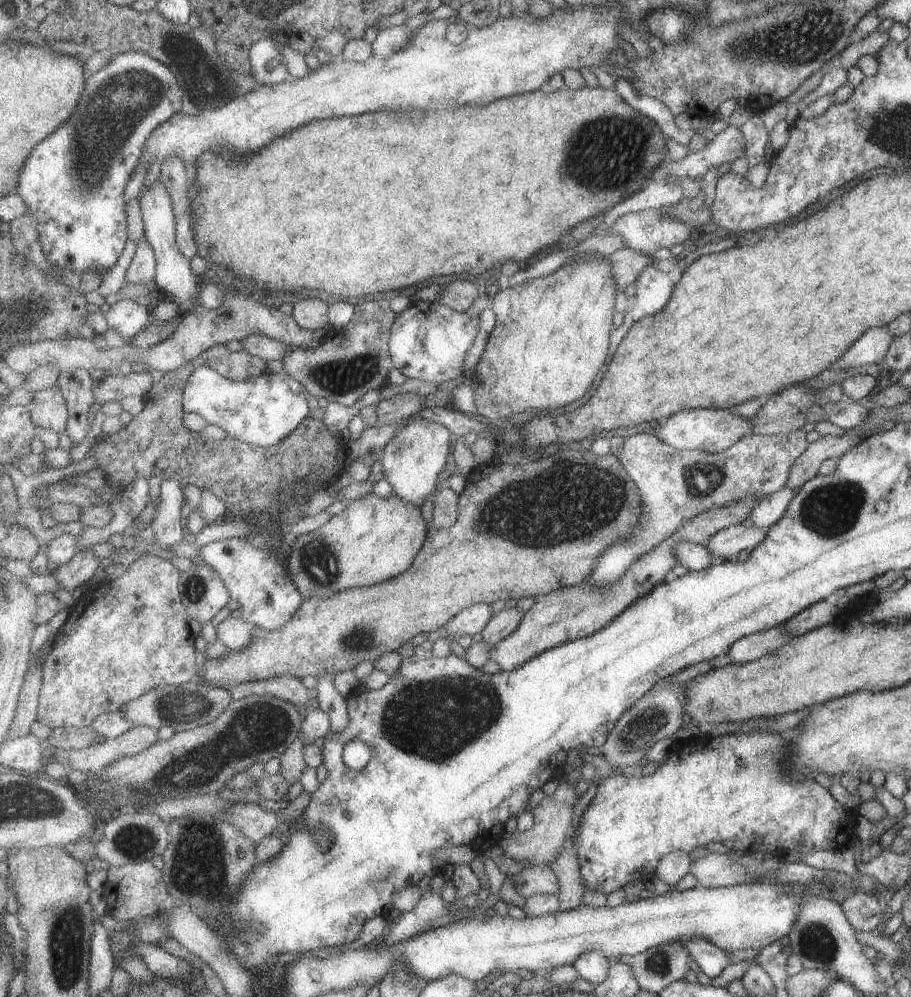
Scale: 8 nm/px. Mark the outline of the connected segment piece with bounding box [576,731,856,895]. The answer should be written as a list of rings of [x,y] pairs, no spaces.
[[[736,732],[736,734],[708,736],[693,740],[690,743],[673,743],[668,751],[664,762],[660,764],[660,768],[650,774],[650,776],[625,776],[619,772],[604,773],[602,784],[592,796],[588,810],[582,814],[582,820],[576,828],[576,850],[578,850],[578,860],[580,863],[580,874],[582,880],[590,890],[602,892],[609,895],[611,892],[624,888],[628,882],[634,880],[642,880],[643,883],[652,882],[657,874],[656,869],[660,864],[660,860],[664,856],[668,856],[670,852],[681,850],[682,852],[692,852],[698,846],[705,846],[710,842],[720,842],[726,848],[735,850],[740,853],[748,852],[764,852],[772,855],[783,856],[786,852],[802,853],[818,852],[826,850],[842,849],[849,845],[849,840],[852,838],[852,827],[856,825],[856,815],[845,810],[842,804],[836,801],[827,788],[822,787],[813,776],[808,776],[804,780],[794,780],[790,778],[788,773],[784,772],[784,764],[787,763],[788,746],[786,746],[785,732]]]

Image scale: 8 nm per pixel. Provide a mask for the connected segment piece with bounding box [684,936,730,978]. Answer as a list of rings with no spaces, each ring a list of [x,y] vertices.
[[[694,936],[694,938],[687,940],[684,945],[688,948],[691,958],[710,978],[717,977],[724,972],[726,966],[730,966],[729,952],[718,948],[704,938]]]

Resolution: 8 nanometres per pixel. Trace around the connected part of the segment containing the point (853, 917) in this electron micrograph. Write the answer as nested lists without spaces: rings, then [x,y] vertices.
[[[859,891],[846,898],[841,906],[848,922],[857,931],[877,932],[877,927],[884,917],[877,897]]]

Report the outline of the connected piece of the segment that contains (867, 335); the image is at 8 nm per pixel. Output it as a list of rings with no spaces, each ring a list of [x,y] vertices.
[[[887,326],[870,328],[832,365],[832,368],[839,372],[874,362],[883,363],[892,339],[892,333]]]

